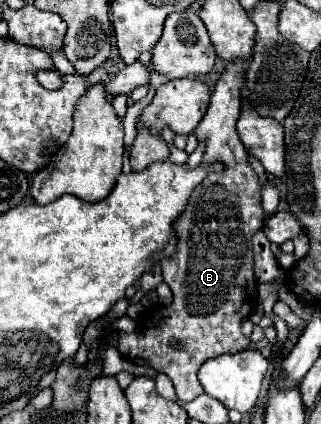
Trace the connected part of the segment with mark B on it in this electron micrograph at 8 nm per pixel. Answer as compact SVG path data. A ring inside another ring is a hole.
M235 60L225 66L225 72L221 80L217 82L213 94L211 94L211 104L207 108L207 114L195 128L195 136L199 142L205 144L205 154L201 164L213 164L221 162L225 166L223 172L211 172L191 194L185 212L175 220L173 230L177 236L177 252L171 258L161 260L161 272L165 284L173 292L173 302L169 306L157 306L147 312L147 316L141 322L141 334L135 332L119 332L117 340L117 350L135 366L149 366L155 372L167 374L175 386L177 398L181 404L187 404L195 400L199 394L203 394L201 382L197 378L199 366L215 356L227 354L227 352L241 352L251 346L251 340L243 336L241 332L241 322L247 320L247 316L253 310L253 290L255 290L255 276L253 276L253 234L261 230L263 222L267 220L267 212L261 208L261 184L257 174L247 162L247 152L237 136L235 124L239 118L241 102L241 86L243 86L243 76L245 76L247 64L243 60ZM169 338L179 338L185 346L183 348L173 348L169 344Z

